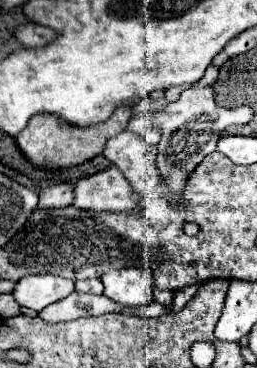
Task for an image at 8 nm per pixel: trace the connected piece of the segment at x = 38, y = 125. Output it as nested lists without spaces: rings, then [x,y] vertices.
[[[119,106],[113,110],[111,118],[107,122],[95,124],[95,126],[71,126],[69,122],[61,122],[61,118],[55,118],[55,114],[39,114],[31,118],[31,122],[17,134],[17,144],[21,152],[37,166],[45,168],[69,168],[69,166],[79,166],[87,160],[93,160],[95,156],[103,154],[103,148],[109,138],[125,130],[129,118],[133,116],[131,106]]]

